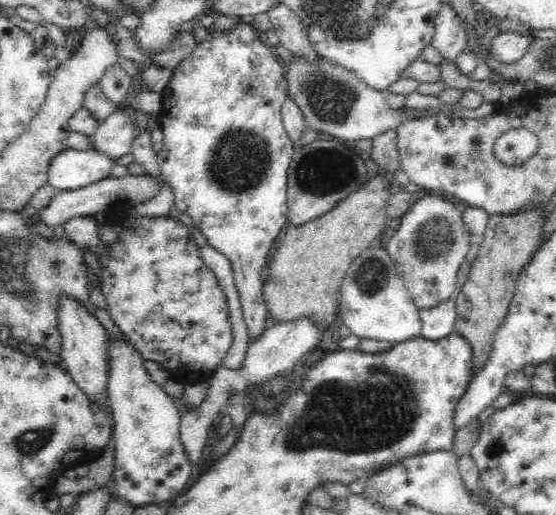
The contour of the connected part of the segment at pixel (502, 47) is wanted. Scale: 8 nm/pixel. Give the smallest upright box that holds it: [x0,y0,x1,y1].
[491,32,532,65]

